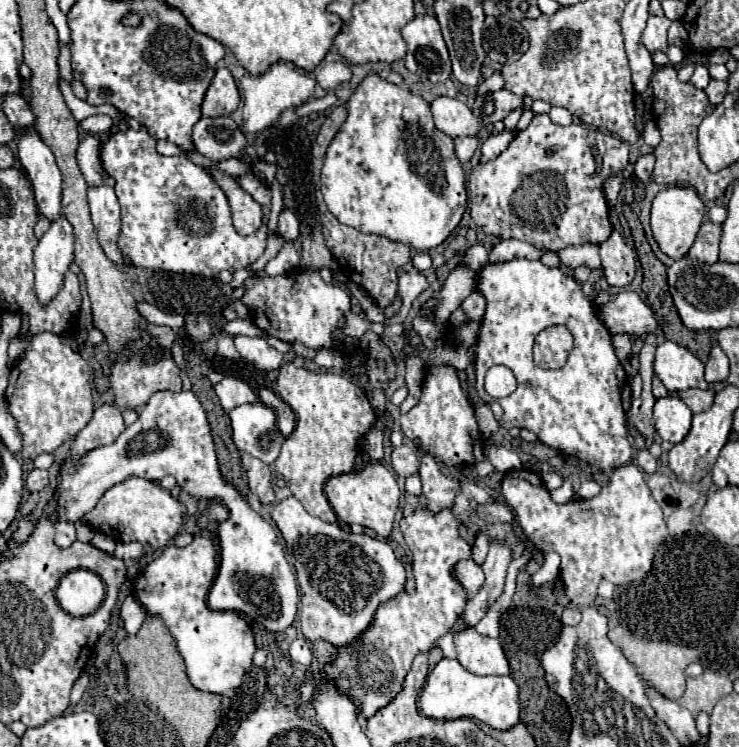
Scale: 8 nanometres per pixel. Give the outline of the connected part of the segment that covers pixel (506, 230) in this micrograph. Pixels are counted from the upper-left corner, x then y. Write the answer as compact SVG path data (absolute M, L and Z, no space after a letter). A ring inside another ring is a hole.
M546 113L536 115L524 131L516 133L514 141L508 145L506 151L502 151L496 159L490 159L486 163L476 163L472 167L468 179L472 221L488 235L500 239L520 239L538 249L560 251L564 247L578 243L600 245L612 233L612 225L608 219L608 199L604 197L604 179L624 171L626 165L628 165L628 145L618 137L612 137L610 133L602 133L602 131L592 131L584 125L560 127L552 123ZM592 143L602 157L600 175L596 175L596 161L590 149Z

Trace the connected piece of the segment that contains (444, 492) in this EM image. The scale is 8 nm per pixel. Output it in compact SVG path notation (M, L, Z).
M428 453L422 457L422 463L420 463L420 479L422 479L422 493L426 499L428 511L440 513L440 509L452 507L458 483L446 479L440 473L440 467L434 463L434 457Z

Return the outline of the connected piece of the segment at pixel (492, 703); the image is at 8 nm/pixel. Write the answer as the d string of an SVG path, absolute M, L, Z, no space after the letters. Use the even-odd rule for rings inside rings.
M442 659L434 671L428 675L418 707L422 715L430 719L458 719L458 717L474 717L478 721L488 723L494 729L506 731L512 729L520 721L520 703L518 703L518 685L510 675L474 675L466 671L456 659Z

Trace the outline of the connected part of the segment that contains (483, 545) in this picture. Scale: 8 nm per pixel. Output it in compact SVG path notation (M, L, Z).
M480 529L478 531L478 537L476 537L476 543L472 547L472 557L474 557L474 561L478 565L482 565L486 553L488 553L488 533L484 529Z

